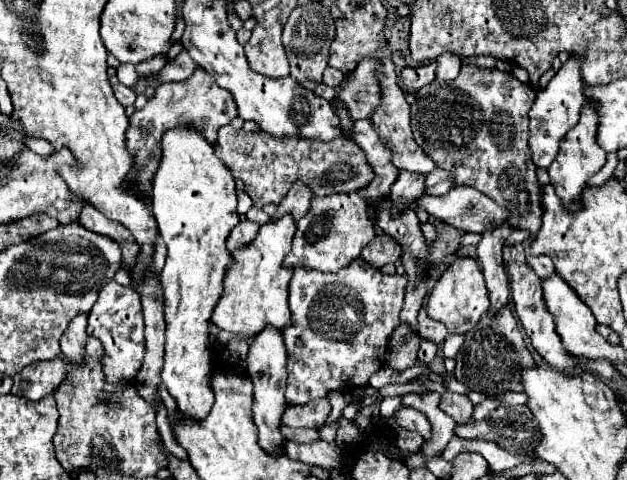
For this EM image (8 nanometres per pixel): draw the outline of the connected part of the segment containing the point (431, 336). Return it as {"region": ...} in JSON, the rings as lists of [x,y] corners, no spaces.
{"region":[[[422,309],[418,313],[418,323],[420,323],[418,335],[420,335],[420,339],[426,339],[426,341],[430,341],[434,345],[440,345],[446,339],[446,335],[448,335],[446,333],[446,327],[444,327],[444,323],[438,323],[434,319],[428,319],[426,315],[428,315],[426,309]]]}

